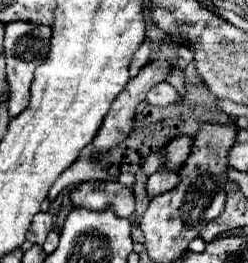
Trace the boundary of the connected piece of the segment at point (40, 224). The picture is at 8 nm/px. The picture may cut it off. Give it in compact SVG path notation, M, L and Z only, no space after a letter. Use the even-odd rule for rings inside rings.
M39 212L31 222L31 230L27 230L27 240L31 244L43 244L51 228L53 228L53 216L49 212Z

